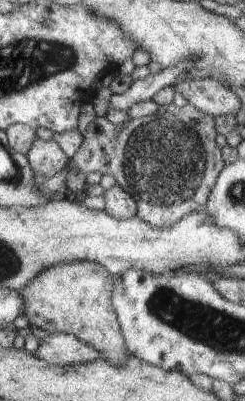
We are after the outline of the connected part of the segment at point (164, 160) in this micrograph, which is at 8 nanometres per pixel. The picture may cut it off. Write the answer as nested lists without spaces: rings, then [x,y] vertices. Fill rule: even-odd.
[[[173,103],[160,106],[157,113],[149,117],[130,118],[127,123],[115,125],[106,116],[95,118],[88,124],[83,134],[83,142],[76,153],[70,158],[68,166],[55,177],[45,177],[36,173],[34,181],[29,185],[29,194],[32,197],[47,195],[61,196],[67,186],[69,173],[93,172],[111,175],[117,183],[130,193],[138,203],[138,216],[155,227],[173,227],[183,217],[198,211],[207,205],[211,192],[227,167],[224,160],[223,148],[217,145],[216,117],[203,113],[191,103],[178,107]]]

